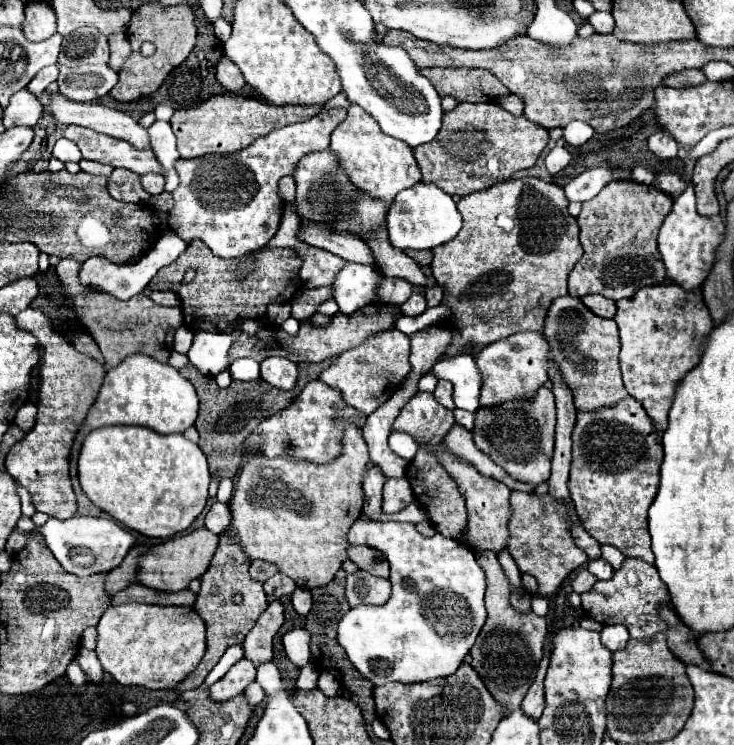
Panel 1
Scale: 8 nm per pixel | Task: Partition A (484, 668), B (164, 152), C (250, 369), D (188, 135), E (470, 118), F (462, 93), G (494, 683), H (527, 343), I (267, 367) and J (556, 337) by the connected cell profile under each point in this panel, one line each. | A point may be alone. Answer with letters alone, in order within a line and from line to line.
A G
B
C
D
E
F
H
I
J

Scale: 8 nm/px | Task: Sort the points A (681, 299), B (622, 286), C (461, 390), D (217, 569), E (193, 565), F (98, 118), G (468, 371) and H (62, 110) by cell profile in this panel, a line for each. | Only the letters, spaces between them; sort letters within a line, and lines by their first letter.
A
B
C G
D
E
F H

